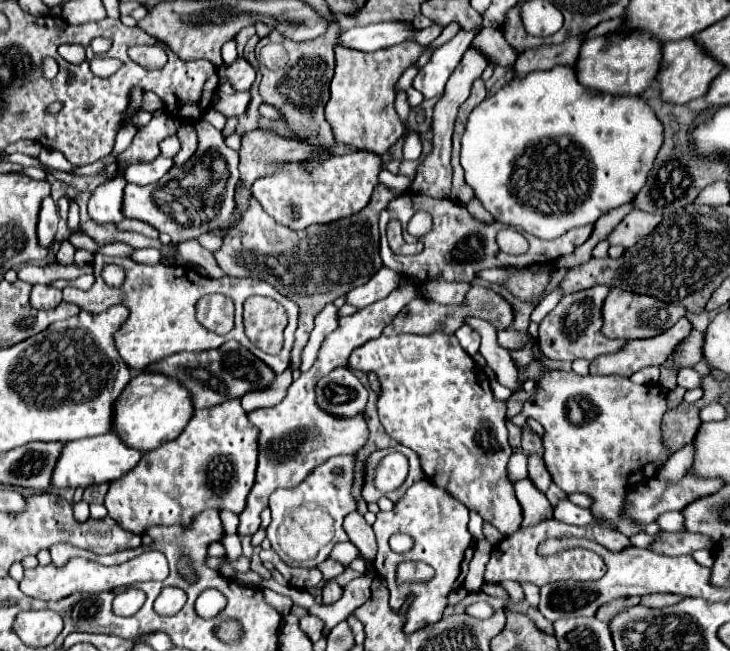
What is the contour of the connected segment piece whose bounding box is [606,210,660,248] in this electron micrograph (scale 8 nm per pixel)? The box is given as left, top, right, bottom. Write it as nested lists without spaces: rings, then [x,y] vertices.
[[[632,210],[606,238],[608,244],[620,244],[624,248],[630,248],[632,244],[636,244],[640,238],[644,238],[646,234],[650,234],[656,224],[660,222],[660,216],[654,214],[646,214],[640,210]]]

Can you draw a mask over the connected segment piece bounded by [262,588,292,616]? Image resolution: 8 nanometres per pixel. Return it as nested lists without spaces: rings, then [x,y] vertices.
[[[262,588],[262,592],[264,592],[264,600],[268,600],[268,604],[272,604],[282,616],[286,616],[290,612],[292,600],[288,596],[282,596],[282,594],[278,594],[278,592],[270,590],[270,588]]]

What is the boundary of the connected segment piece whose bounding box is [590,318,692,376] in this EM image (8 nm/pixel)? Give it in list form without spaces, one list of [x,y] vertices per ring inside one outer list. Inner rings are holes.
[[[682,318],[660,336],[648,340],[628,340],[626,346],[620,348],[618,352],[598,356],[596,360],[592,360],[590,374],[632,376],[634,372],[646,366],[660,366],[668,358],[668,354],[676,348],[676,344],[688,336],[690,328],[692,324],[686,318]]]

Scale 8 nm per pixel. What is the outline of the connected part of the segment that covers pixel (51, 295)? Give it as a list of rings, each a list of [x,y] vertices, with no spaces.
[[[42,284],[32,286],[30,304],[36,310],[50,310],[50,308],[56,308],[60,302],[62,302],[62,290],[56,290],[56,288],[50,288],[50,286],[42,286]]]

